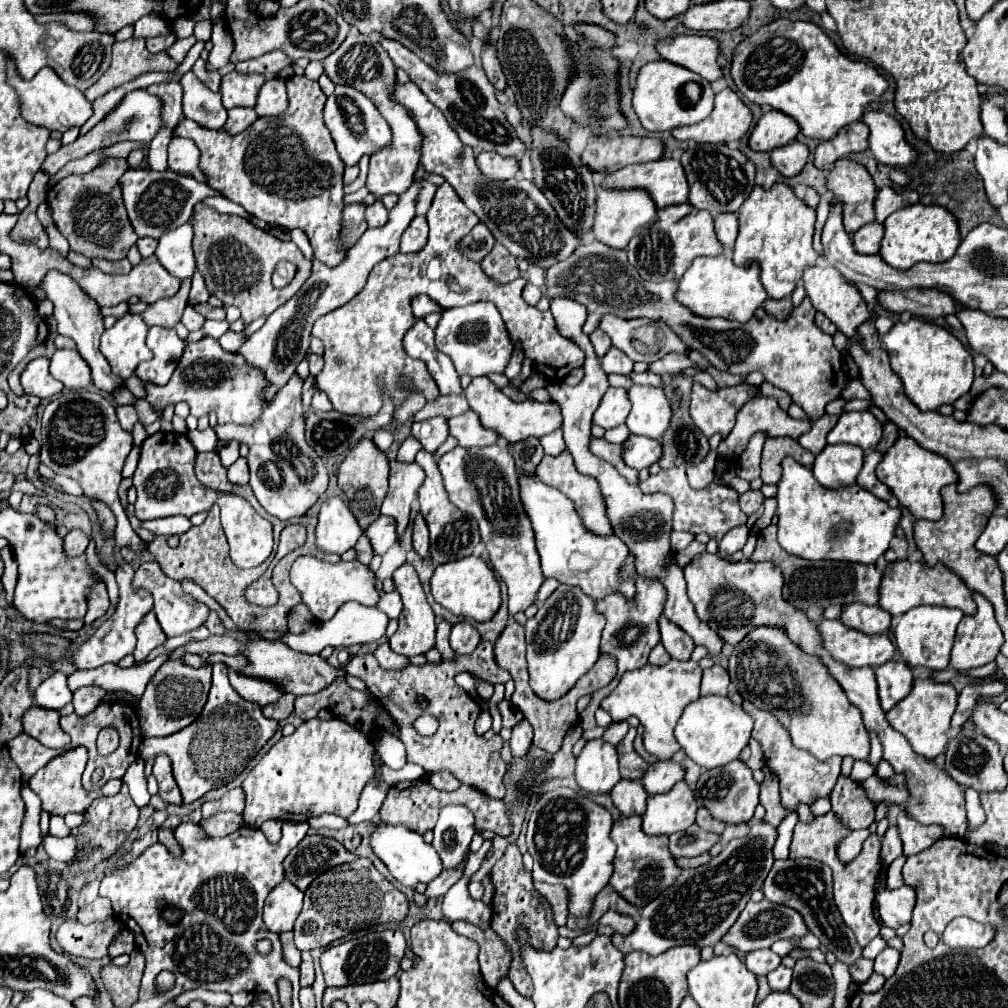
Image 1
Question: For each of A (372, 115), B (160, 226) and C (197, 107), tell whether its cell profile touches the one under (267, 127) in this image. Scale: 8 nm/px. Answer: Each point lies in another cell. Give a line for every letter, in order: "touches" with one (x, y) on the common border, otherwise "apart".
A: touches (330, 133)
B: touches (214, 189)
C: touches (202, 125)

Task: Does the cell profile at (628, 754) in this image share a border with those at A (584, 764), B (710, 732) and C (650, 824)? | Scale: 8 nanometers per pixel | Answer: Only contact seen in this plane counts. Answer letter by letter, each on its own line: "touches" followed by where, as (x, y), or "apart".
A: touches (618, 763)
B: apart
C: apart

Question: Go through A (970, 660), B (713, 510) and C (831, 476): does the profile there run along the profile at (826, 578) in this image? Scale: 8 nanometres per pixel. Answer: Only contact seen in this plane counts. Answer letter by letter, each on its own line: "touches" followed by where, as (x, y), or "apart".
A: apart
B: apart
C: apart

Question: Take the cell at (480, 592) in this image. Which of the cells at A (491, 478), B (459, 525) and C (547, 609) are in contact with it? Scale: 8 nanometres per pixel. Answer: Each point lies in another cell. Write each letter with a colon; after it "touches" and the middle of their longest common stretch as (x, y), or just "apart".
A: touches (493, 571)
B: touches (458, 559)
C: apart

